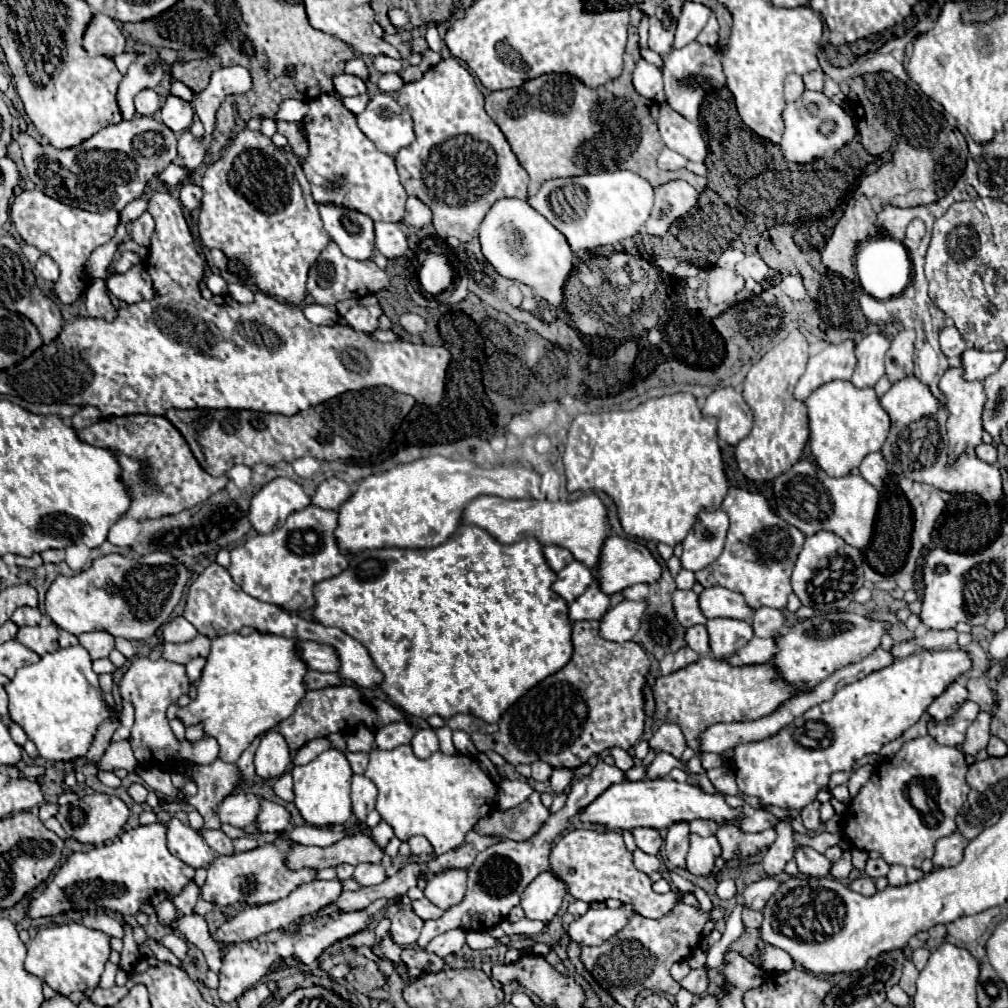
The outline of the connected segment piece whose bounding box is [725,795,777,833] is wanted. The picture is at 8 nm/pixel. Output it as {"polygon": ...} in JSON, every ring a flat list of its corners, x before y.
{"polygon":[[727,795,725,801,731,805,731,807,739,807,741,813,739,817,735,819,739,823,739,827,747,833,757,833,757,831,765,831,765,829,771,829,777,825,777,817,773,817,769,811,763,811,763,809,755,809,751,807,749,803,745,803,741,797,735,797,735,795]]}

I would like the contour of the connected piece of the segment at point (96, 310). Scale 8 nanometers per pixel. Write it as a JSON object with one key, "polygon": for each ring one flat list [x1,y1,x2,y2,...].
{"polygon":[[93,279,87,295,85,295,85,307,89,317,113,321,117,317,117,307,111,301,111,295,107,291,105,279]]}

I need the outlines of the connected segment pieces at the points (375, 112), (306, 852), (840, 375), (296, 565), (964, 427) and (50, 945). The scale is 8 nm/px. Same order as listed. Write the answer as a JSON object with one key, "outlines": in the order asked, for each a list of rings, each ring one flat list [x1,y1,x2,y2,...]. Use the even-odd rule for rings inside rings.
{"outlines":[[[389,93,375,95,367,109,357,115,359,129,377,145,379,151,395,157,399,149,413,143,413,119]],[[355,833,339,839,329,847,307,847,307,845,291,845,285,857,287,869,299,871,303,867,309,869,327,869,337,867,341,863,359,865,359,863,381,863,383,849,365,833]],[[843,341,843,343,829,343,823,351,819,351,817,355,809,357,807,369,803,373,803,377,799,379,797,387,795,387,795,397,799,401,805,401,811,391,815,391,817,387,835,381,835,379,843,379,849,381,855,369,855,345,853,341]],[[309,505,301,511,295,511,287,517,285,525,269,535,253,535,251,539,247,539,243,545,231,549,231,565,229,565,229,573,233,577,233,581,249,595,257,597,259,601,265,603,273,603,285,611,303,611,303,609,311,609,315,605,313,599,313,587,315,583,335,577,341,571,347,569,349,565,349,555,341,553,335,541,335,531,337,527,337,511,327,511,315,505]],[[951,367,945,371,945,375,939,381,939,389,945,395,945,409,949,413,947,419,947,435,949,435,949,463,955,463,961,453,973,453,975,447,981,443,983,425,981,425,981,413,985,403,985,391,979,381,965,381,961,377,959,367]],[[77,923,47,927,39,929,39,933,29,943,25,971,39,977,57,995,71,995,75,991,87,991,97,987,103,967,109,959,109,951,109,935,101,931,87,929,85,925]]]}

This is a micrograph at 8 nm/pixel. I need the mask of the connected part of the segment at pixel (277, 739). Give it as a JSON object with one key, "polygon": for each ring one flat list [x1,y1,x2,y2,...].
{"polygon":[[267,731,261,737,253,763,255,763,255,771,259,777,263,777,263,779,281,777,291,765,289,747,287,747,283,735,277,731]]}

